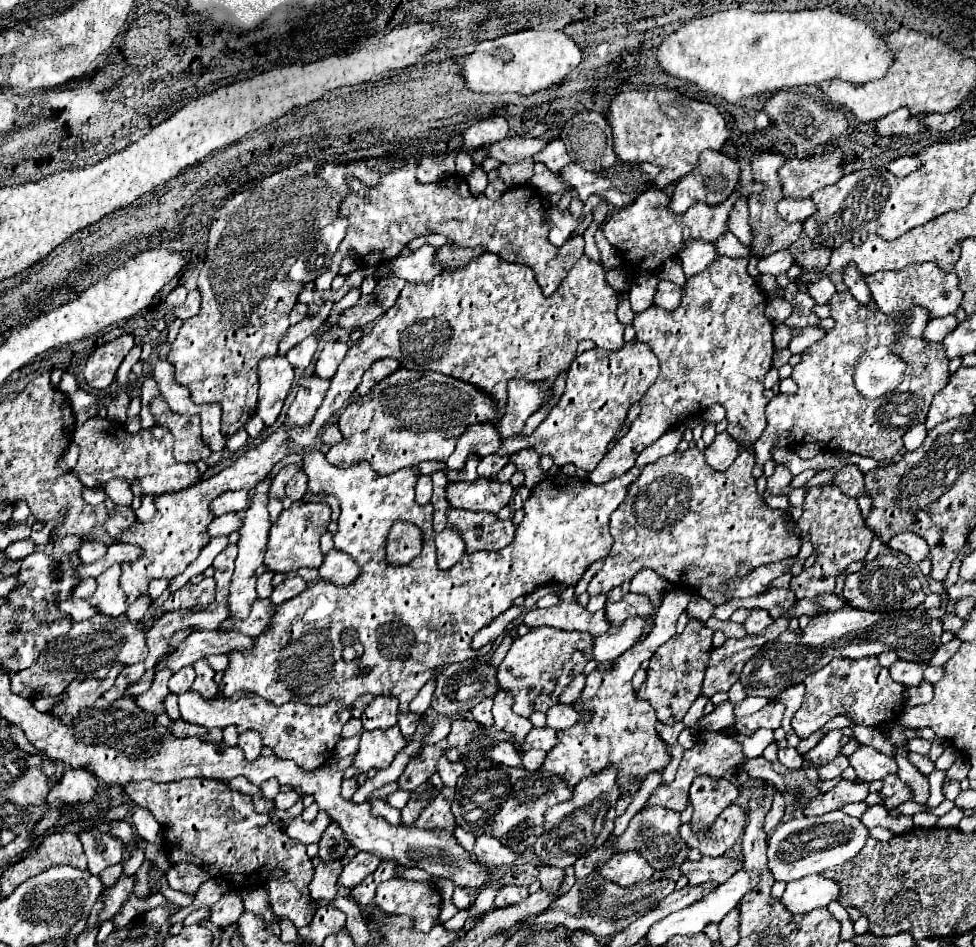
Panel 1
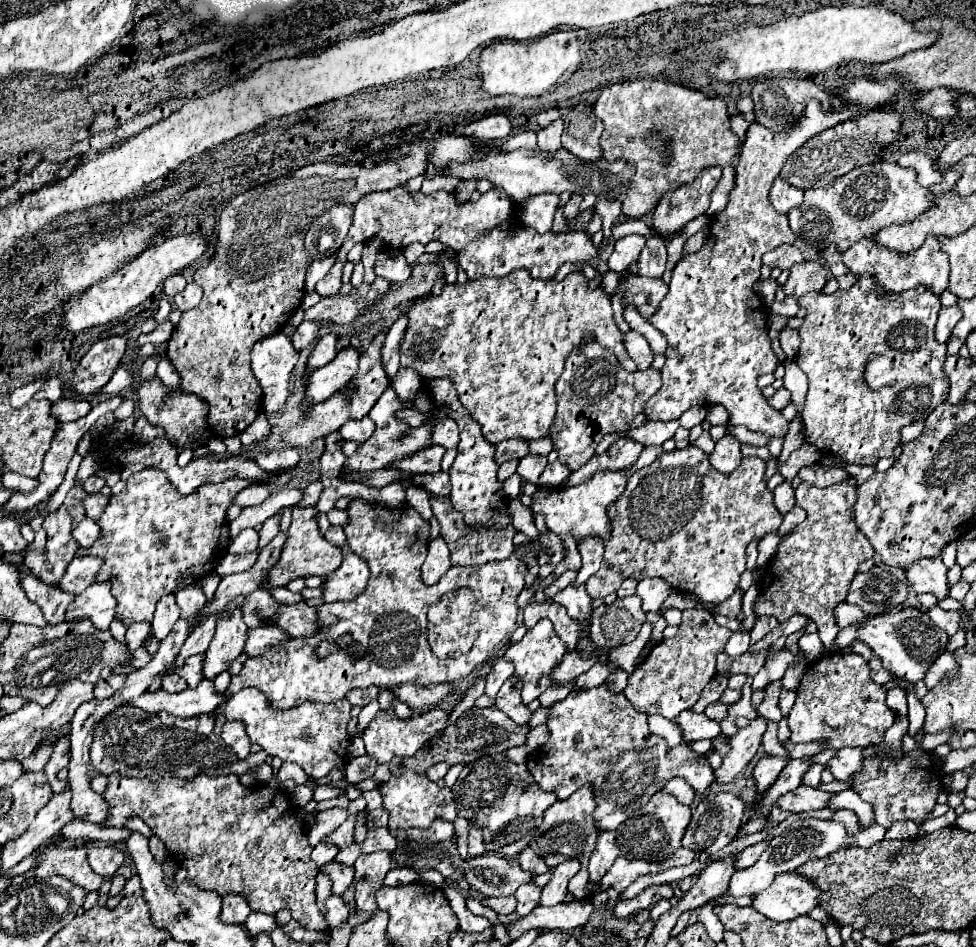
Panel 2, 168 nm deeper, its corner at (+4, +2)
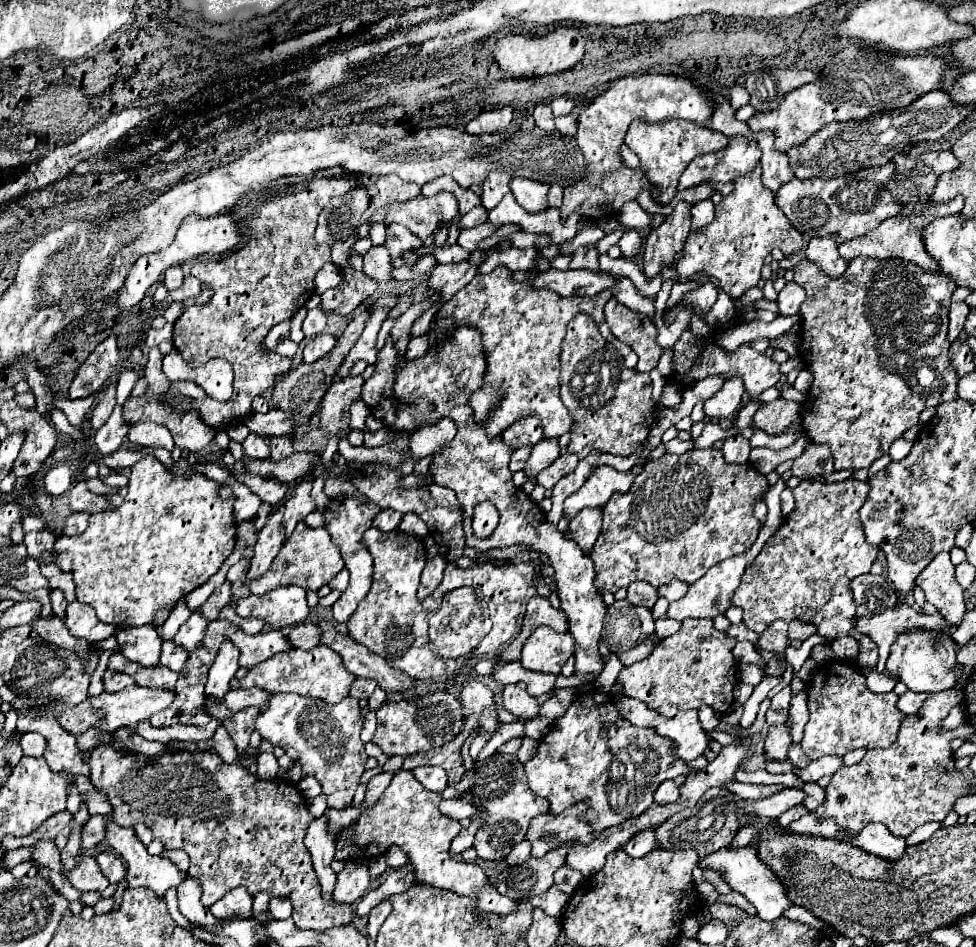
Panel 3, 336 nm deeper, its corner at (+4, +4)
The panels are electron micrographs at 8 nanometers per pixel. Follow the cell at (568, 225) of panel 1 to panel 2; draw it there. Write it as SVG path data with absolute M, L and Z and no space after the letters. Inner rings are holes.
M541 192L541 194L529 196L523 202L521 212L519 212L521 226L535 228L541 234L549 232L551 230L551 224L553 224L555 210L557 210L557 202L559 202L559 196L557 194Z

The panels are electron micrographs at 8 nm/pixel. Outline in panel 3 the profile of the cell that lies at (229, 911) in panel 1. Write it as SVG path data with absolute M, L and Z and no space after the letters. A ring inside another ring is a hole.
M239 886L227 892L223 898L219 898L211 906L211 914L217 918L251 918L253 914L251 906L253 906L253 896Z

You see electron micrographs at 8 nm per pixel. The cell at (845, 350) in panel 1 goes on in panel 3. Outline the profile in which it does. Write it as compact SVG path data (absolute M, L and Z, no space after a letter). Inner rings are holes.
M855 258L849 262L847 270L841 274L841 278L837 280L829 280L823 276L823 272L817 270L817 266L813 262L801 260L795 266L795 278L793 278L799 286L805 288L807 298L799 308L801 314L801 330L797 334L799 338L799 356L805 364L805 368L813 374L813 384L807 392L805 402L801 404L801 426L807 432L807 436L815 442L815 444L827 444L833 460L835 460L835 470L843 470L843 468L869 468L873 460L877 460L879 456L887 454L891 444L901 438L901 434L905 430L909 430L911 426L917 424L919 414L923 410L923 398L911 398L911 390L935 390L935 386L939 386L939 382L943 382L943 390L939 390L939 398L957 398L957 372L951 366L947 352L949 352L949 342L947 342L947 312L949 312L949 304L951 304L951 294L957 288L955 282L945 276L943 272L935 272L929 274L925 270L921 270L921 266L913 266L911 262L903 262L903 260L875 260L875 258Z

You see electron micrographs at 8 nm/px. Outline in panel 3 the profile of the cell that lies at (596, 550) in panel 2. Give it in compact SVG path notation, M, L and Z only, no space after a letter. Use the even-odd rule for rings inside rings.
M583 510L569 524L569 534L575 544L591 554L601 532L601 510Z

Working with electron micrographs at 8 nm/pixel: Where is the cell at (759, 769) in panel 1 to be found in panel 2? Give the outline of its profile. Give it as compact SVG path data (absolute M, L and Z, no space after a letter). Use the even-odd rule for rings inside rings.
M801 784L797 790L789 792L787 796L781 796L777 800L777 806L781 810L789 810L789 812L811 812L811 810L823 808L827 804L829 796L831 796L829 792Z

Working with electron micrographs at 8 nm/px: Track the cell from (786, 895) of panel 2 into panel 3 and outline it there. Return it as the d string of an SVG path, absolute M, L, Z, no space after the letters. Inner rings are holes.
M755 846L737 848L737 850L727 850L727 848L717 850L701 860L701 868L713 868L717 874L721 874L721 878L735 892L743 894L757 908L757 914L761 920L771 922L771 920L779 918L791 906L791 900L787 898L787 888L783 886L783 882L779 882L775 872L765 862L759 860Z

